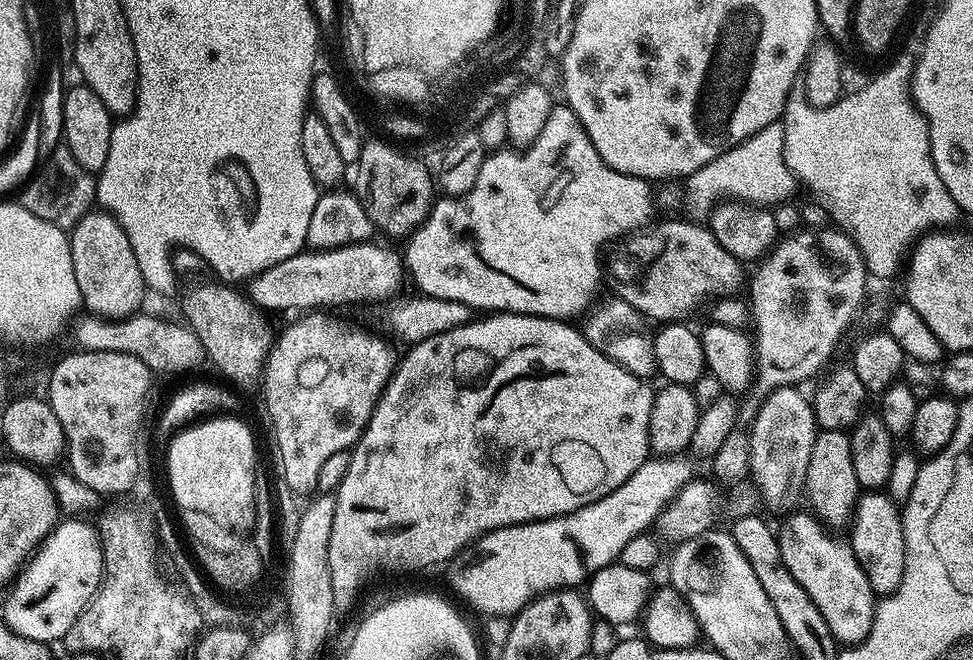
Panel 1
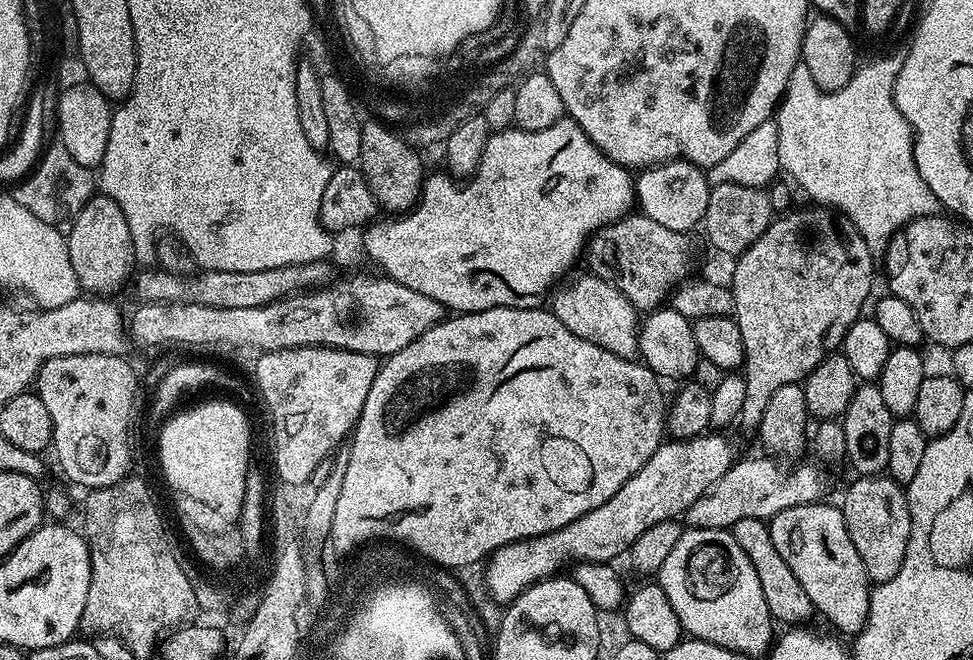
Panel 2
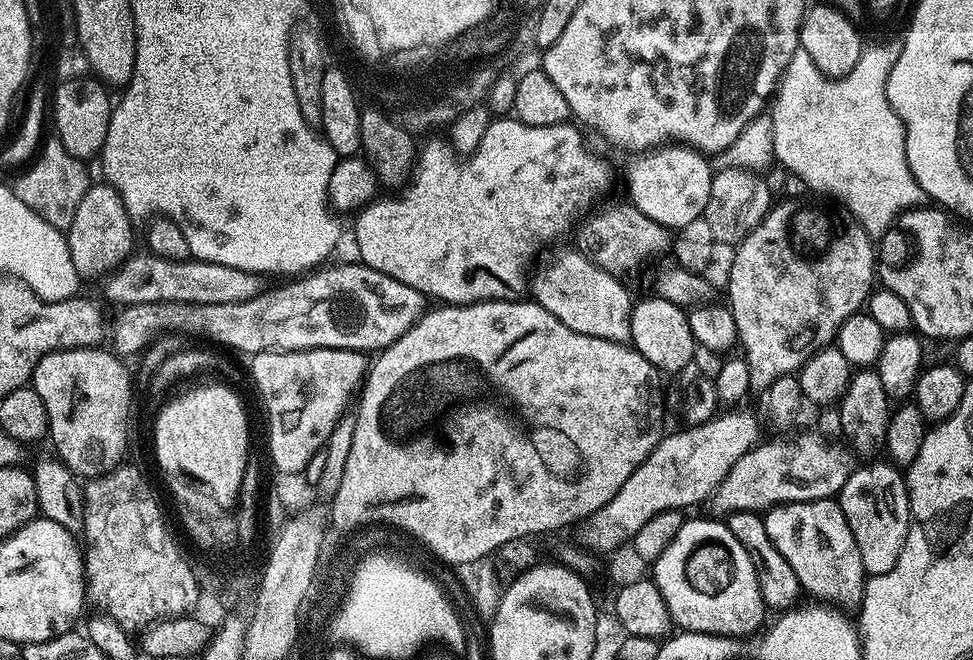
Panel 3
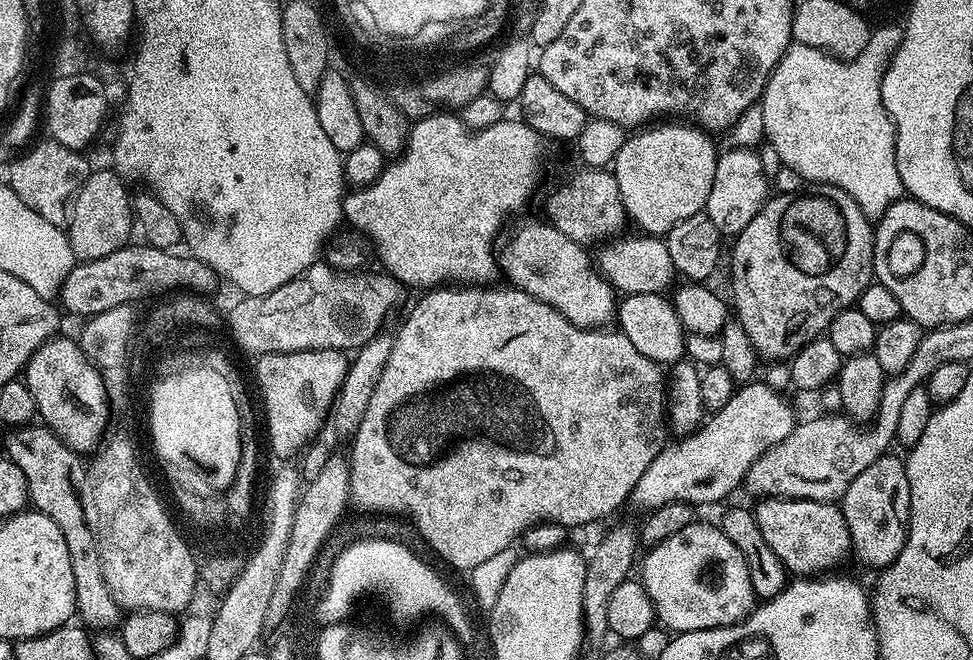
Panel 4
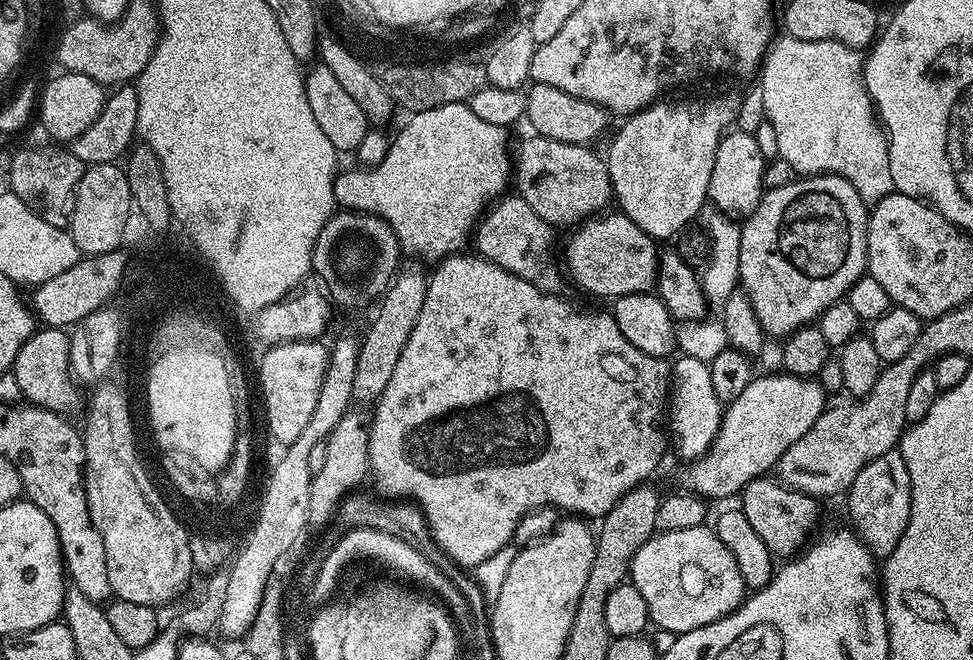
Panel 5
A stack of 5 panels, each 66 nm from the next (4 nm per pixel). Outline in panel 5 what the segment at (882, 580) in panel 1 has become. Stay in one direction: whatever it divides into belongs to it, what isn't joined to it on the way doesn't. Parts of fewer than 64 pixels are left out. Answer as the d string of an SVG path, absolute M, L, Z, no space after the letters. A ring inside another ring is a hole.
M898 450L882 454L882 458L874 458L862 470L858 470L858 478L848 488L848 516L851 527L860 540L877 558L887 558L898 546L902 534L906 530L906 522L910 522L910 470L906 470L906 462Z

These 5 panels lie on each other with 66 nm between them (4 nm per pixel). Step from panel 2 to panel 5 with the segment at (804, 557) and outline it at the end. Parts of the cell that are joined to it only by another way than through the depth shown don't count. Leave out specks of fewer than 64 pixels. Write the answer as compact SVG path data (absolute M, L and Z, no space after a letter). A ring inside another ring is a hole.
M768 476L751 480L743 492L739 493L738 507L744 511L750 526L754 526L758 538L766 542L771 552L777 557L784 556L780 558L792 558L809 543L810 537L817 531L816 519L820 516L820 508L816 504L819 503L817 497L807 496L805 492L796 492L773 480Z

